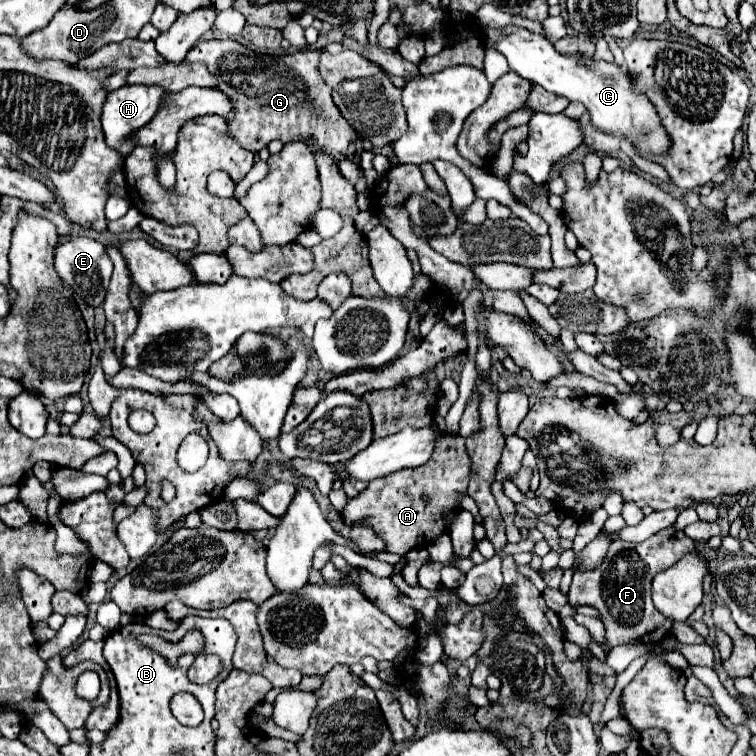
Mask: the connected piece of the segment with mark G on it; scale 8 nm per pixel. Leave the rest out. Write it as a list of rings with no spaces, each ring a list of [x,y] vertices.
[[[208,40],[198,42],[186,56],[186,62],[204,62],[208,70],[218,78],[218,90],[230,96],[236,106],[234,120],[228,122],[230,134],[250,152],[258,152],[272,140],[306,142],[308,136],[332,156],[342,176],[356,184],[360,178],[362,140],[356,130],[344,120],[336,108],[328,84],[318,70],[318,50],[306,50],[284,56],[256,54],[250,48],[234,40]]]

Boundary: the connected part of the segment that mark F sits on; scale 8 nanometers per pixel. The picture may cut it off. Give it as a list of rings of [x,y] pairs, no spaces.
[[[674,528],[660,530],[642,544],[618,542],[610,546],[608,556],[600,568],[574,574],[568,598],[574,606],[588,604],[600,610],[610,648],[618,644],[660,642],[664,634],[670,634],[672,622],[666,616],[660,616],[660,612],[656,612],[656,606],[650,602],[650,584],[658,572],[668,570],[680,560],[680,556],[688,552],[698,552],[696,544],[682,530]]]

